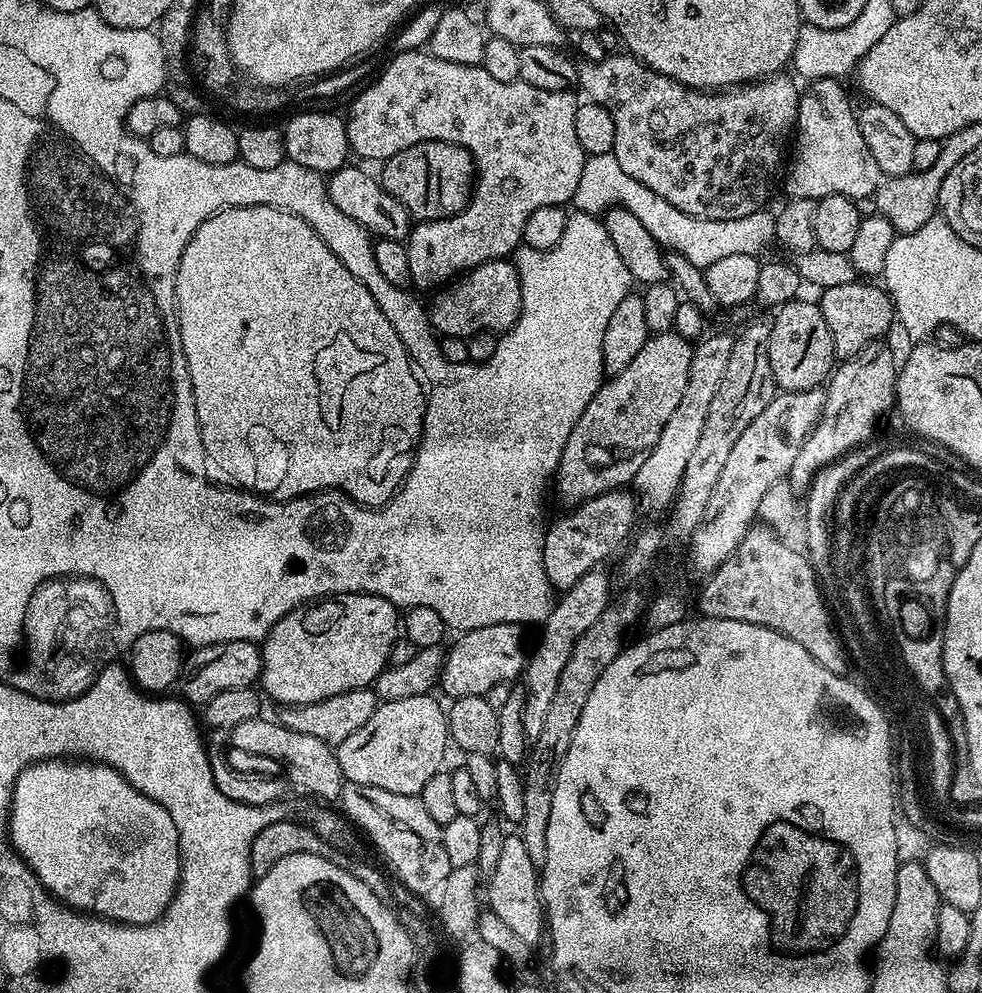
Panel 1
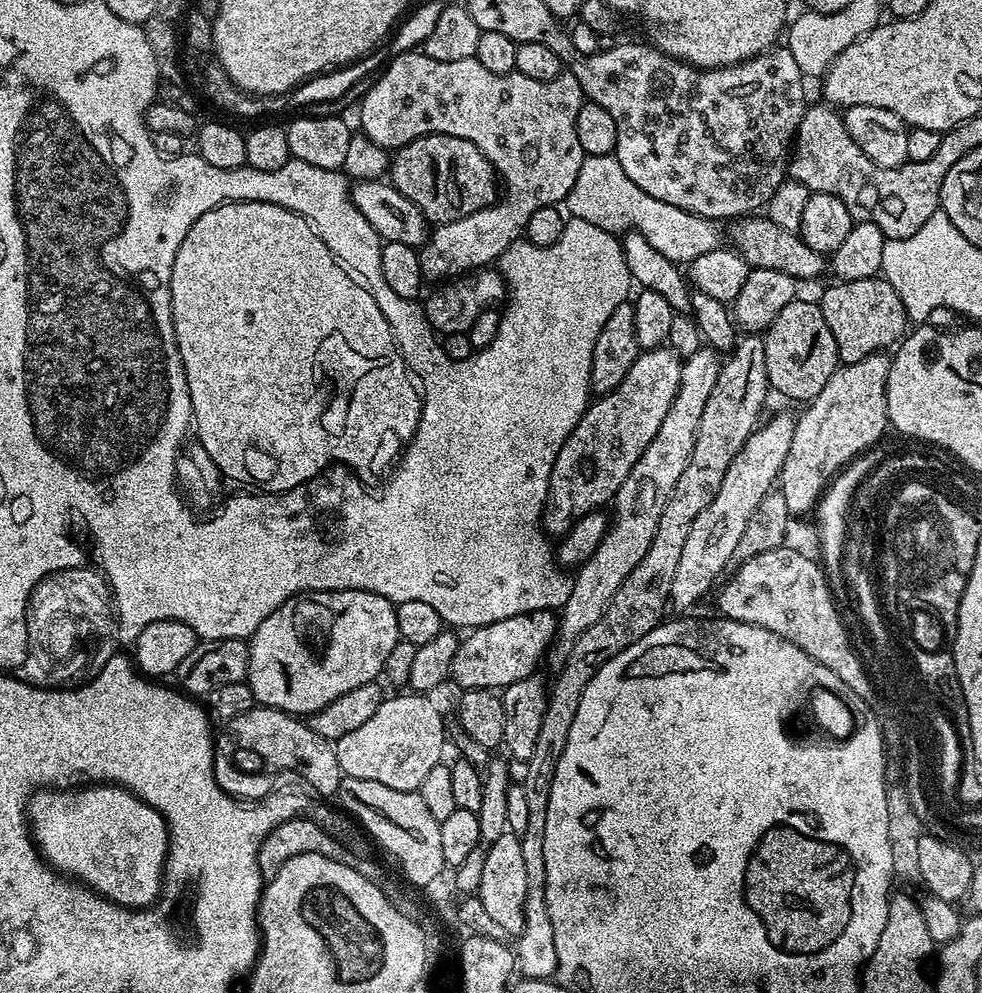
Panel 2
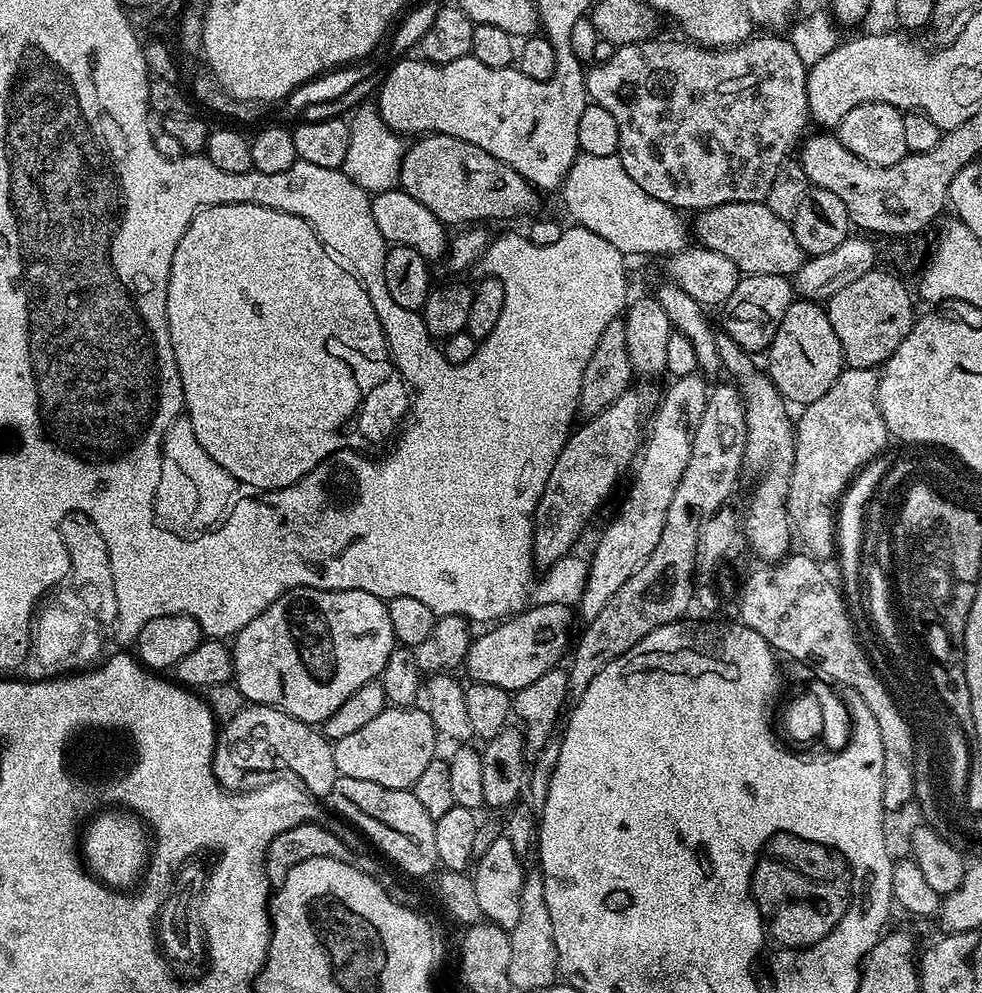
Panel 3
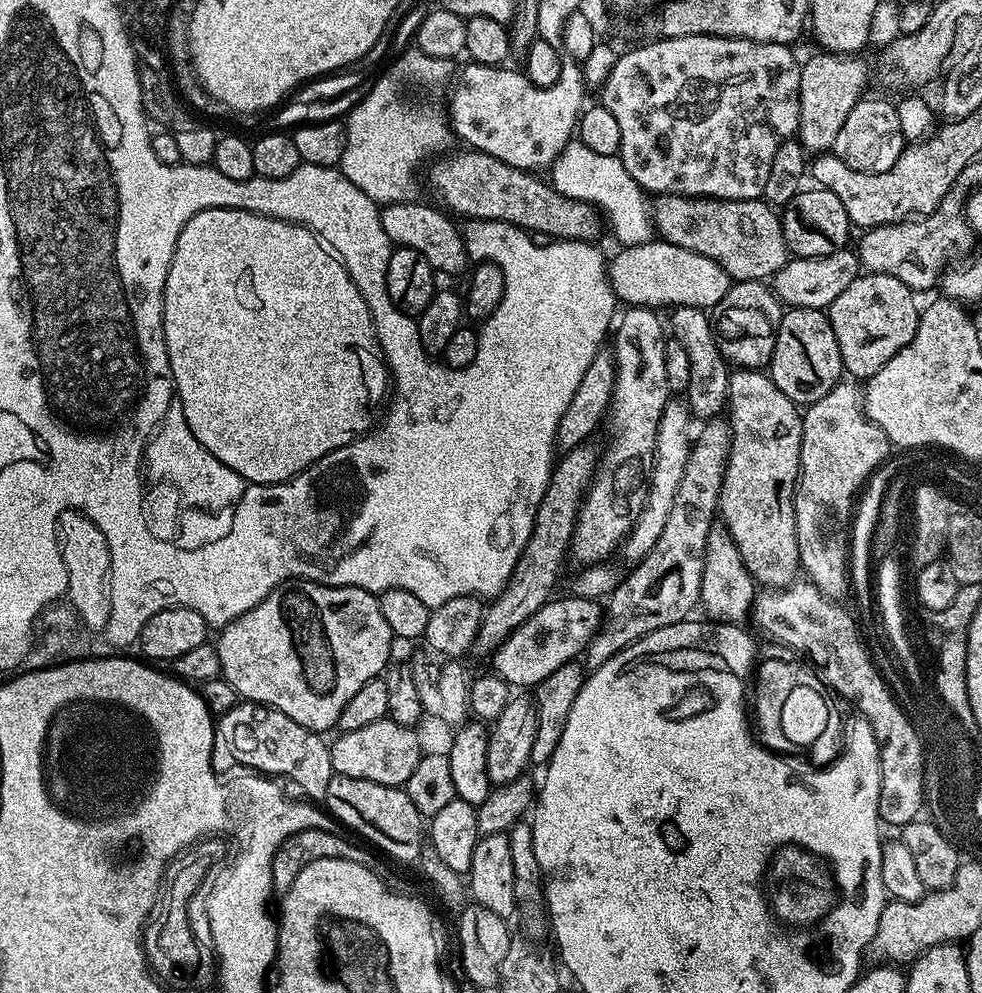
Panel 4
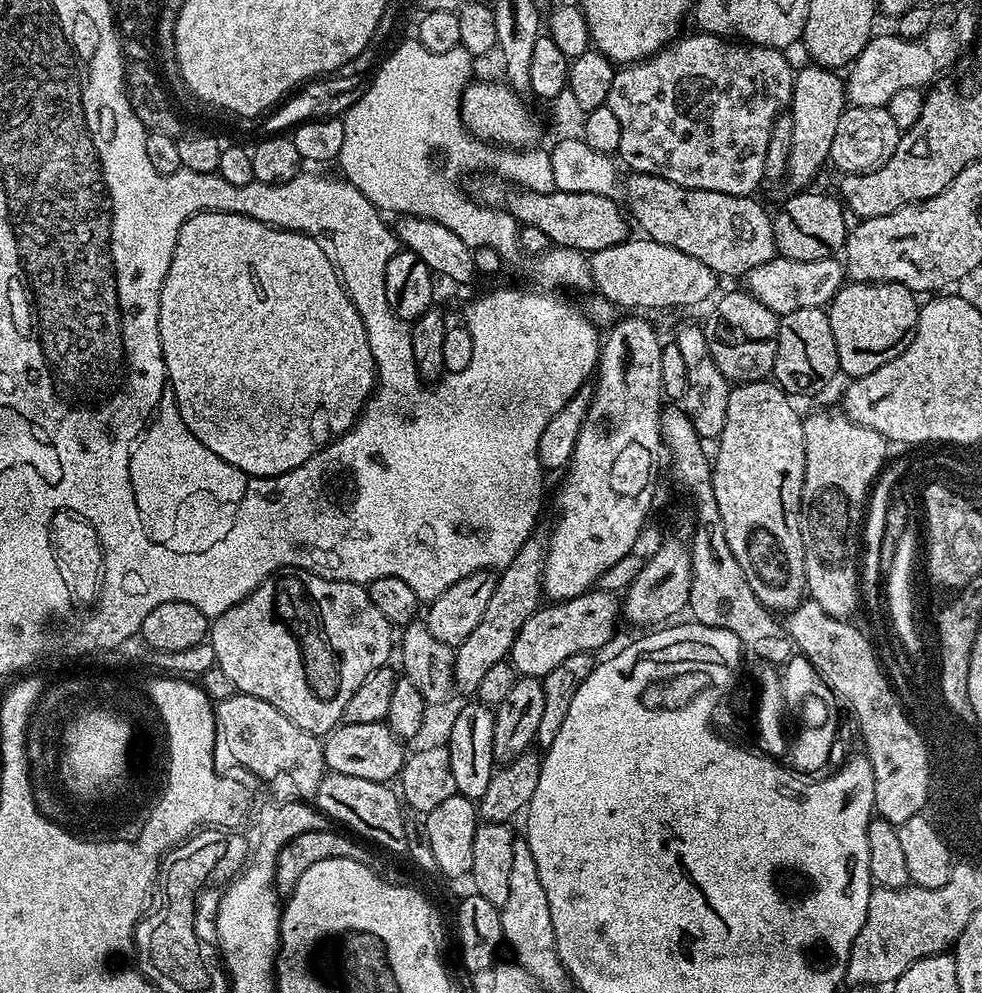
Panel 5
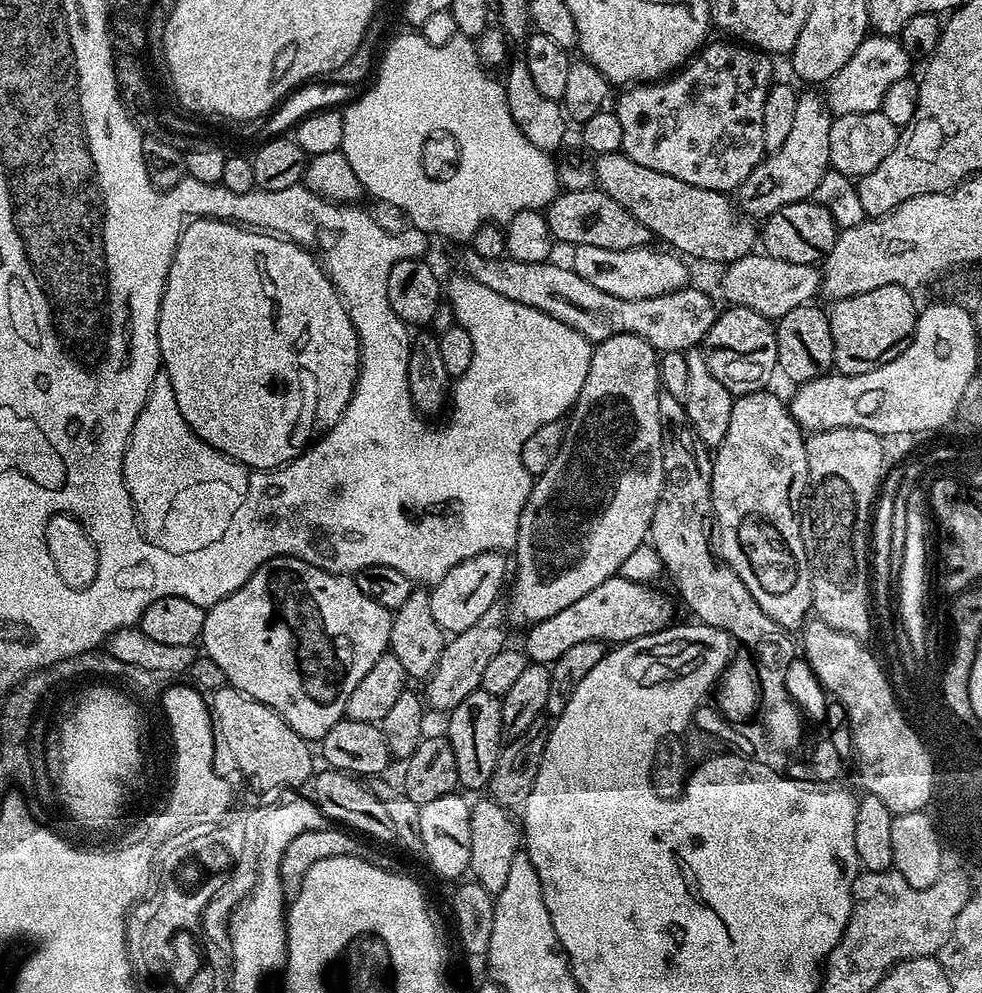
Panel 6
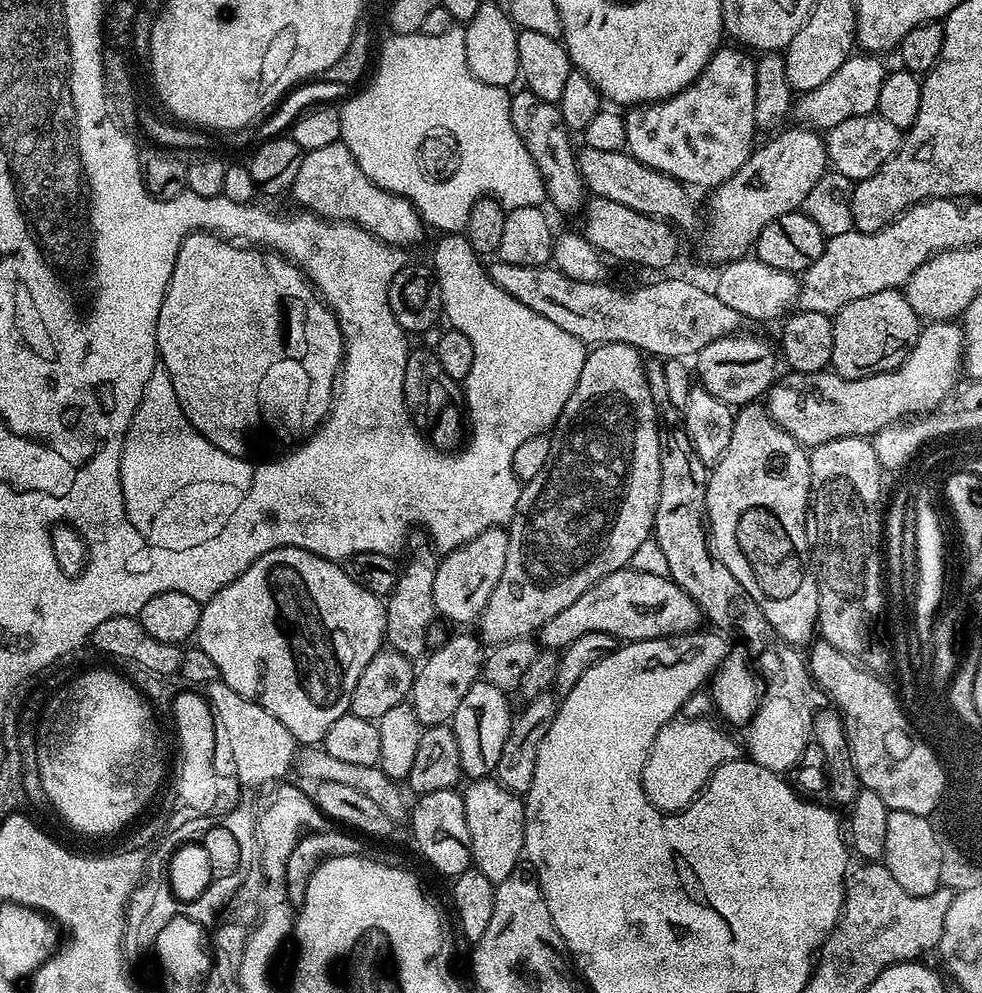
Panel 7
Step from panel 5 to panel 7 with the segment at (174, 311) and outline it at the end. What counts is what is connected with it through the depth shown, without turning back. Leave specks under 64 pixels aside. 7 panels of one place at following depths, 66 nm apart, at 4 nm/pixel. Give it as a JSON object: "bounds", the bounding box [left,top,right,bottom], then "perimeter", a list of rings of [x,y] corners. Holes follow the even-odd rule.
{"bounds":[156,232,344,458],"perimeter":[[[192,232],[182,242],[178,258],[174,262],[174,270],[170,274],[162,310],[158,314],[156,350],[159,363],[164,364],[169,372],[178,402],[194,427],[226,454],[255,458],[254,456],[263,457],[265,454],[276,454],[281,450],[291,449],[311,436],[323,424],[324,417],[332,407],[338,373],[344,362],[344,335],[338,326],[336,316],[320,299],[316,289],[308,283],[307,276],[296,265],[289,264],[283,256],[259,246],[241,246],[210,232]]]}

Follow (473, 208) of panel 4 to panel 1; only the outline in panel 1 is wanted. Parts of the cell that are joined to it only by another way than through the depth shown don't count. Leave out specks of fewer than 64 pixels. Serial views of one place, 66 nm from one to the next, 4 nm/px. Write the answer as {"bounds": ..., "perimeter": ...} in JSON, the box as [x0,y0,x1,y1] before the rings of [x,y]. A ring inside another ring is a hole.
{"bounds":[378,140,476,221],"perimeter":[[[441,140],[418,142],[398,150],[389,160],[383,161],[378,179],[389,192],[417,221],[448,220],[467,206],[474,195],[476,165],[472,156],[457,144]]]}

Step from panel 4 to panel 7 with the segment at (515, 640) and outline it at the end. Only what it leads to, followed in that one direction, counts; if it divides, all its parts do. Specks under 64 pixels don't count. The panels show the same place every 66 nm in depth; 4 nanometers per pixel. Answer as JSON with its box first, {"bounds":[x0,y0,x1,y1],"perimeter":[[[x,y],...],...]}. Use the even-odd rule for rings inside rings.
{"bounds":[538,566,702,650],"perimeter":[[[631,566],[619,568],[616,572],[606,574],[582,598],[577,598],[566,606],[566,610],[561,610],[559,614],[554,614],[550,622],[546,622],[539,630],[538,640],[545,649],[562,650],[574,638],[582,638],[582,634],[591,632],[601,632],[616,637],[620,642],[631,642],[634,640],[661,640],[667,636],[678,636],[682,632],[695,632],[701,627],[702,613],[699,606],[668,576],[658,574],[646,574],[645,572],[635,572]]]}

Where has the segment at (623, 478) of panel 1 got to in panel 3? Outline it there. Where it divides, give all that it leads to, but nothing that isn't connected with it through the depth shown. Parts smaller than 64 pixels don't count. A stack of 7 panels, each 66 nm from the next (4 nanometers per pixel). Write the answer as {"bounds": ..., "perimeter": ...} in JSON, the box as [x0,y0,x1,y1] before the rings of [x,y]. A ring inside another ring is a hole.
{"bounds":[532,388,649,565],"perimeter":[[[629,388],[614,406],[606,406],[602,414],[587,417],[584,425],[577,427],[562,446],[562,454],[558,454],[550,478],[546,478],[546,490],[538,498],[532,519],[532,558],[537,565],[557,564],[575,549],[572,547],[579,542],[588,519],[603,506],[620,475],[633,467],[642,448],[640,423],[644,415],[645,420],[649,415],[648,400],[638,388]]]}

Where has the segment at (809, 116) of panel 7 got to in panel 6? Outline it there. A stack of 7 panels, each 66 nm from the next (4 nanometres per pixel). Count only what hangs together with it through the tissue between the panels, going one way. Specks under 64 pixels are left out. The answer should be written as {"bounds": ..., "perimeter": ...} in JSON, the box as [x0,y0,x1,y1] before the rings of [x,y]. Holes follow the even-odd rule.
{"bounds":[826,34,913,117],"perimeter":[[[869,34],[864,37],[862,46],[854,50],[854,58],[838,70],[826,81],[826,103],[833,117],[842,114],[866,114],[879,112],[882,98],[886,98],[886,90],[894,86],[894,82],[909,79],[913,61],[906,54],[899,39],[879,34]]]}

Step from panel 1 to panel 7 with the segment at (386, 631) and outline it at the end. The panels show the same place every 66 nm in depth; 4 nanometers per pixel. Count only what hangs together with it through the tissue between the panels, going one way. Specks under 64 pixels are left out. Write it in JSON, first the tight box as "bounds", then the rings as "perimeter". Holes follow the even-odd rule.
{"bounds":[194,548,385,746],"perimeter":[[[279,548],[262,554],[245,572],[238,574],[234,582],[218,590],[218,594],[214,594],[209,600],[203,601],[194,640],[198,647],[206,650],[206,654],[210,654],[214,666],[218,666],[220,671],[220,679],[226,686],[230,686],[230,690],[238,690],[238,694],[256,700],[258,706],[270,710],[270,714],[274,714],[274,718],[278,718],[278,722],[282,722],[282,726],[290,730],[297,745],[316,746],[323,741],[326,730],[330,730],[330,726],[338,722],[338,718],[349,715],[354,686],[358,686],[358,678],[362,678],[362,670],[366,670],[370,658],[374,658],[374,654],[379,652],[385,643],[385,605],[381,597],[370,594],[370,590],[358,586],[358,582],[354,582],[354,578],[344,573],[343,567],[337,561],[318,558],[301,548]]]}

